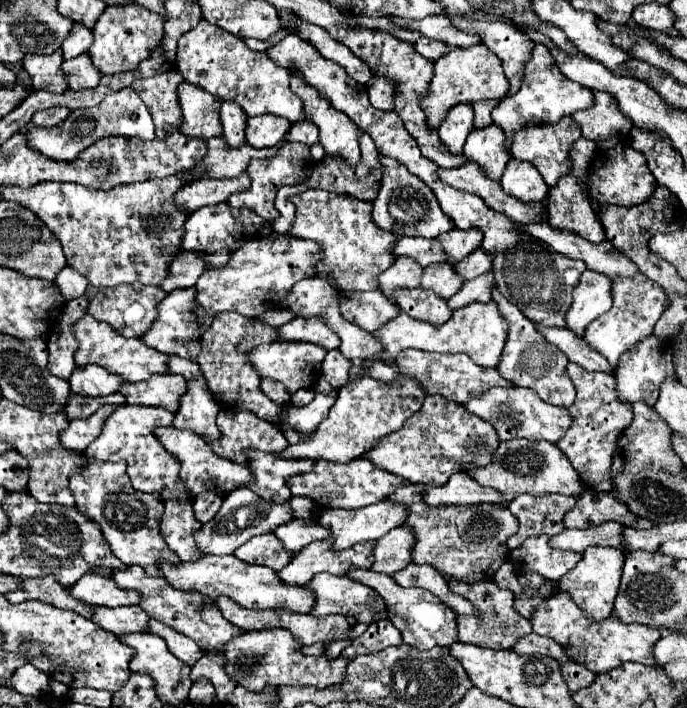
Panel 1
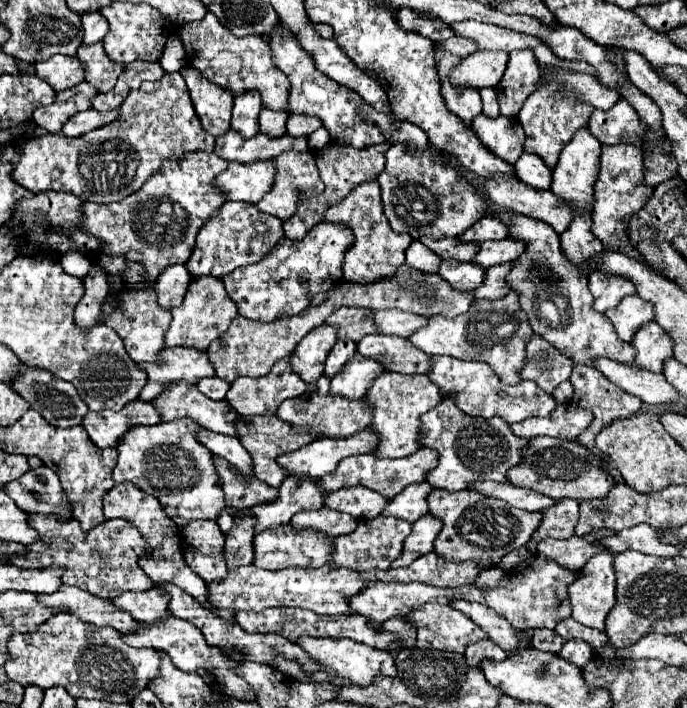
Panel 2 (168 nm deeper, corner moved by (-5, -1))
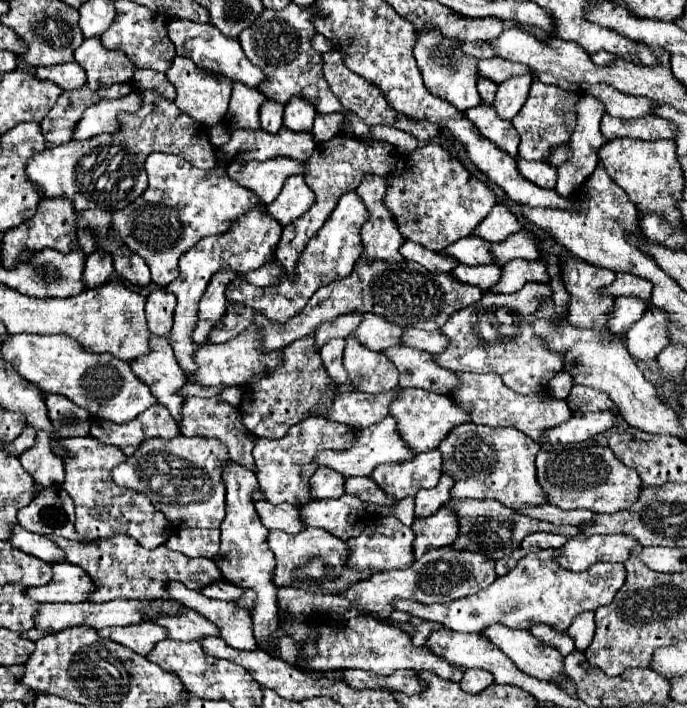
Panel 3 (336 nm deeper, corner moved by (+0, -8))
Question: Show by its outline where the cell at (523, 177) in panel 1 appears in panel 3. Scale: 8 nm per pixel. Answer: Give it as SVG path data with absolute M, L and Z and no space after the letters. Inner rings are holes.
M520 160L518 170L526 180L534 182L540 188L554 188L556 186L558 170L550 162L526 162L526 160Z

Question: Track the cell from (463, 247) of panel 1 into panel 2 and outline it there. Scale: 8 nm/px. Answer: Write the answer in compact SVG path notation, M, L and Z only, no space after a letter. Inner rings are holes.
M481 217L471 229L459 235L463 243L481 243L487 239L505 239L505 225L497 221L497 217Z

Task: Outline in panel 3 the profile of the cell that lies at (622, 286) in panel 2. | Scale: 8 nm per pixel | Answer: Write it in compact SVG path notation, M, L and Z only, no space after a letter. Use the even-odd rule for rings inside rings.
M616 274L614 284L610 284L608 288L604 288L604 294L610 296L634 296L634 298L642 298L642 300L650 300L652 296L652 284L640 276L634 274Z

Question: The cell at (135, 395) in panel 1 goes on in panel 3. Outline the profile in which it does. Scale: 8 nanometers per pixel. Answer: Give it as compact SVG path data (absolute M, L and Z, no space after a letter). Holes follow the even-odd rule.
M186 398L184 402L184 418L182 418L182 426L180 426L180 434L184 436L200 436L200 438L216 438L220 440L232 460L248 470L254 472L254 458L252 458L252 448L256 444L256 438L252 436L252 432L248 432L240 420L240 412L238 408L234 408L232 404L220 400L220 398Z

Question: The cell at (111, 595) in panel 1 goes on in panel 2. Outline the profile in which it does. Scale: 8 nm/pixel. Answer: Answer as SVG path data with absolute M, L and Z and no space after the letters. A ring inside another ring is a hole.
M149 589L149 591L127 591L117 597L109 599L117 609L127 611L135 621L145 621L151 623L159 617L167 617L167 603L169 595L161 589Z

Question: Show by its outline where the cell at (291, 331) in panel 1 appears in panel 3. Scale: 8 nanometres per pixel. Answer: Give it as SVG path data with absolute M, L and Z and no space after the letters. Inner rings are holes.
M364 314L362 324L356 328L356 338L360 342L364 342L366 348L370 350L386 350L392 346L400 344L400 336L402 336L402 328L384 320L382 316L376 314Z

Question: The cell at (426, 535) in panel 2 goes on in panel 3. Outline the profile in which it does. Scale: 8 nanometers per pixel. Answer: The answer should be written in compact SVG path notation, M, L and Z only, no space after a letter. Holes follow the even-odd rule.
M440 508L434 516L416 518L412 524L416 534L414 540L414 556L420 558L428 548L442 548L454 544L460 524L452 508Z

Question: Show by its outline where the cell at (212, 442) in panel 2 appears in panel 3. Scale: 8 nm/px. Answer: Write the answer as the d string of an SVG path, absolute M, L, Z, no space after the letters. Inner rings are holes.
M232 462L224 468L224 484L226 484L226 518L220 526L222 546L214 560L216 560L216 566L222 570L222 576L230 584L236 584L240 588L250 588L256 592L256 602L250 610L254 638L260 648L272 650L272 648L276 648L274 630L280 624L278 598L276 598L278 588L272 580L276 562L274 562L272 550L268 548L268 530L262 526L262 522L252 506L252 500L250 500L252 492L258 490L258 480L256 480L254 472Z

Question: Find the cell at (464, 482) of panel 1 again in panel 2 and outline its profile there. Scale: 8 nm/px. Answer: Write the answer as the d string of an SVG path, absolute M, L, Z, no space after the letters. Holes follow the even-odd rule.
M475 481L475 483L469 483L469 489L481 493L481 495L487 495L487 497L501 499L501 501L505 501L517 509L525 509L525 511L541 511L549 505L555 505L555 501L545 497L545 495L537 495L535 491L519 489L519 487L513 487L509 483Z

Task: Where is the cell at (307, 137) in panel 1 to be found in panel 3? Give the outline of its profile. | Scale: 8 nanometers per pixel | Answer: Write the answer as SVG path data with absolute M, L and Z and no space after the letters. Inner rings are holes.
M294 96L284 108L284 126L294 132L310 132L316 116L316 108L308 100Z

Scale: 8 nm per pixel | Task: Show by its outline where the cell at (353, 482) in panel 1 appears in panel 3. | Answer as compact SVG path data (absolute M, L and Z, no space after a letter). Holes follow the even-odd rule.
M438 450L416 454L412 462L404 464L382 464L372 472L372 480L388 492L388 496L402 500L416 496L422 488L432 488L442 476L442 456Z

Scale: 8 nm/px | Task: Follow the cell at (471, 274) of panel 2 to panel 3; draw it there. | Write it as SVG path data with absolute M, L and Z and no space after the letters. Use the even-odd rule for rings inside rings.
M458 264L452 274L460 280L460 282L466 282L466 284L472 284L472 286L478 286L482 290L488 290L492 288L500 276L502 276L502 268L500 266L464 266L464 264Z

